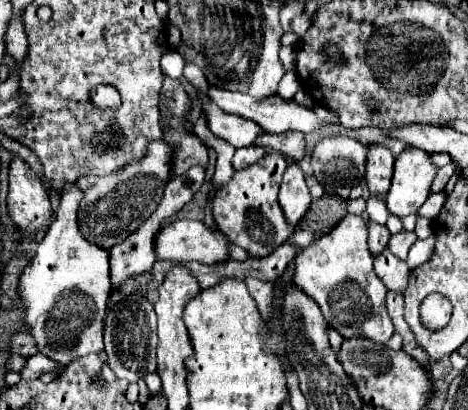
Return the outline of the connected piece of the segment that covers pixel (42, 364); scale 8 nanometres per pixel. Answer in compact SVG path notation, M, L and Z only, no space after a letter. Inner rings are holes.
M35 353L35 355L31 355L31 357L25 361L25 365L21 367L19 375L21 375L21 379L31 381L31 379L39 379L43 373L47 373L47 371L51 371L51 369L57 369L55 363L51 363L51 361L45 359L43 355Z

